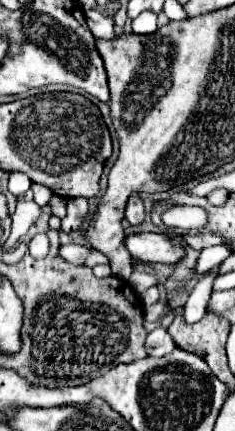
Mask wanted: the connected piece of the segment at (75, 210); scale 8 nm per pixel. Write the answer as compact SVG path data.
M69 199L67 205L67 215L61 221L61 231L71 233L81 227L81 223L87 219L89 209L87 209L87 199Z

